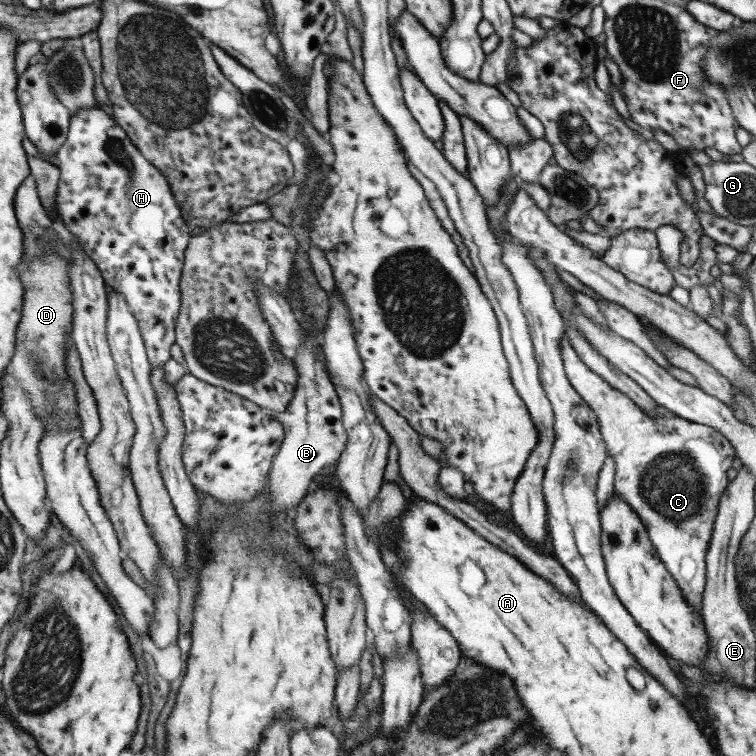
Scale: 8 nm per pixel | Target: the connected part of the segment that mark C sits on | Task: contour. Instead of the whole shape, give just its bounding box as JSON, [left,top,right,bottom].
[562,335,735,614]

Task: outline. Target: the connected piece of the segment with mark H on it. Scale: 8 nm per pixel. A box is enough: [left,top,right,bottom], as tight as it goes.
[56,107,192,367]

